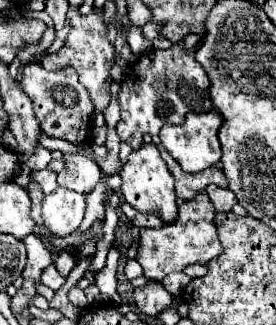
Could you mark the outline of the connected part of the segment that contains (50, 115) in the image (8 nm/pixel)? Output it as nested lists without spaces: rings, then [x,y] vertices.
[[[27,65],[23,69],[19,85],[33,101],[35,117],[45,135],[55,139],[67,139],[69,143],[81,143],[81,145],[91,143],[87,139],[93,135],[91,115],[95,107],[89,91],[79,83],[79,77],[73,67],[65,67],[61,71],[45,71],[41,65]]]

